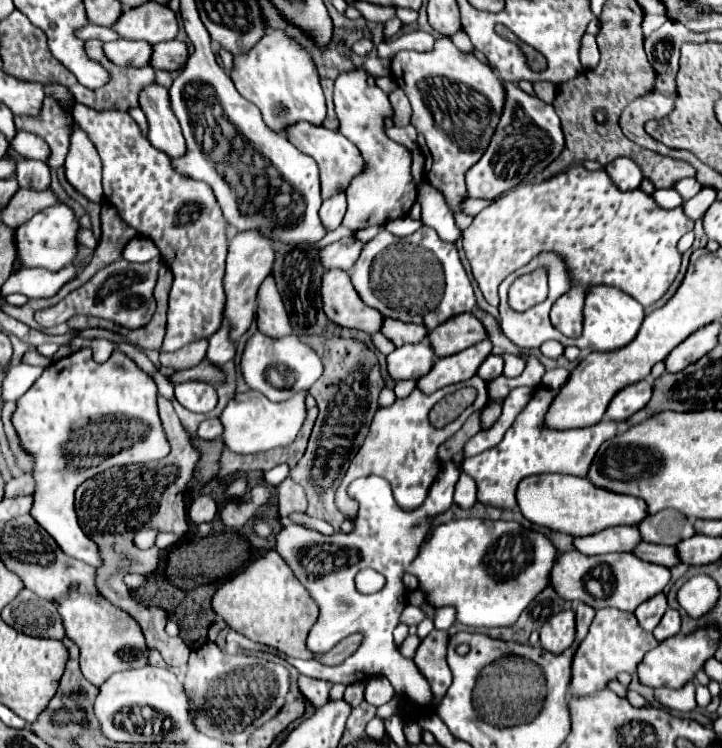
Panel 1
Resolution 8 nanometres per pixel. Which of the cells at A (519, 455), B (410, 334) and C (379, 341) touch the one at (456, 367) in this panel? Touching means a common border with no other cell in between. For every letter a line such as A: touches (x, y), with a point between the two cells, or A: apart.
A: apart
B: apart
C: apart

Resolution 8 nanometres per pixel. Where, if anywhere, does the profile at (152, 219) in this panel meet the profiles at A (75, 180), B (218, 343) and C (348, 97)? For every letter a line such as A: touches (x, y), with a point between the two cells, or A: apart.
A: touches (97, 154)
B: touches (215, 331)
C: apart

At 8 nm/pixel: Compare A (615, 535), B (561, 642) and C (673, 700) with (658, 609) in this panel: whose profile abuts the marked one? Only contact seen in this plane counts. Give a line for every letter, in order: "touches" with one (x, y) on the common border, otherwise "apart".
A: apart
B: apart
C: apart

